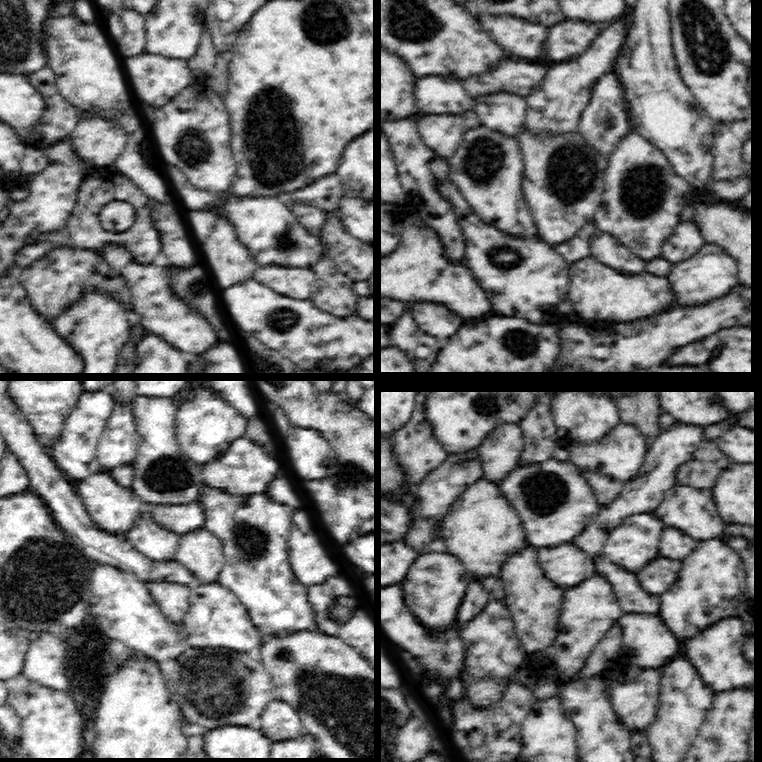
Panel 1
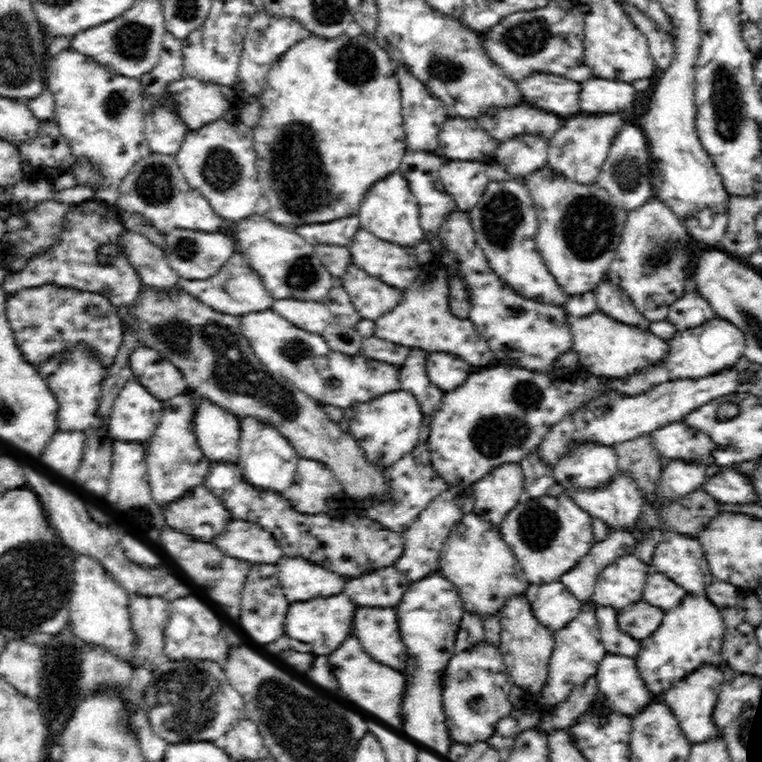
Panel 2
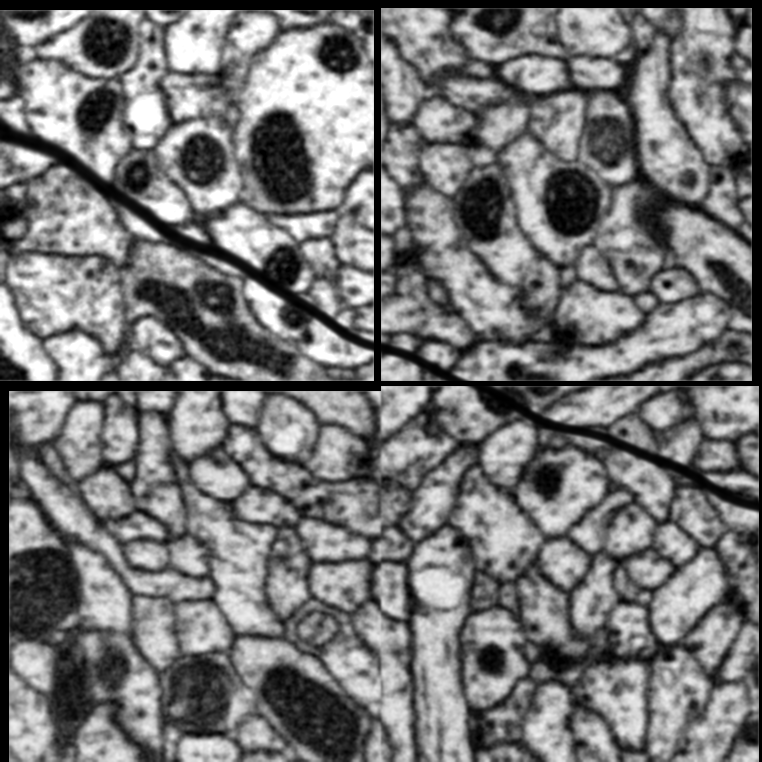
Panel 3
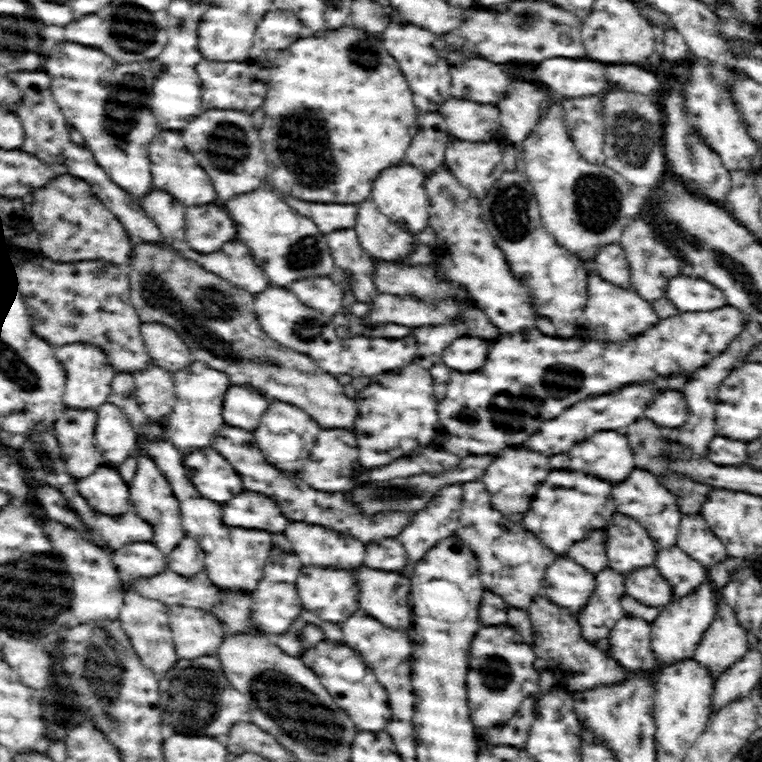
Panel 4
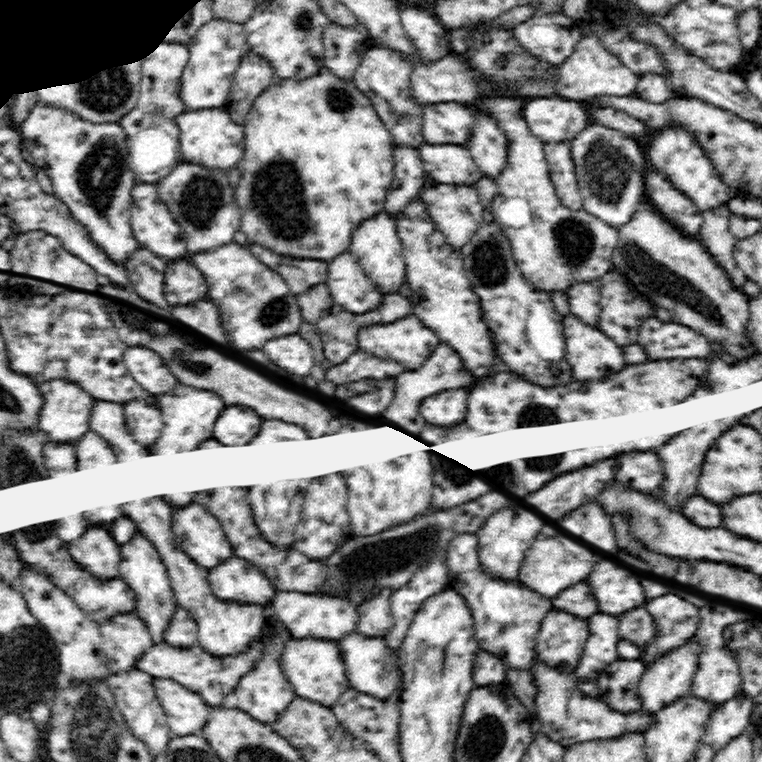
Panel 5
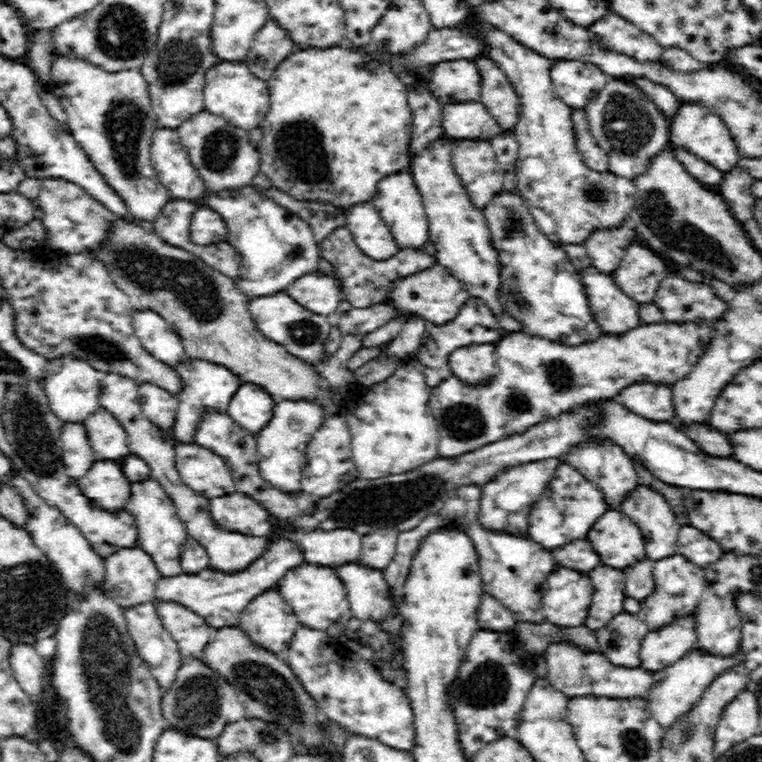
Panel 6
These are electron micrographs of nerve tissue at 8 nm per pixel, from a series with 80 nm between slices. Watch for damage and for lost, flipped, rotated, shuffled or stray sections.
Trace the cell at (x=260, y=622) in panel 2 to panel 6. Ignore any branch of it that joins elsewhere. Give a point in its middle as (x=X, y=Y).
(x=269, y=621)

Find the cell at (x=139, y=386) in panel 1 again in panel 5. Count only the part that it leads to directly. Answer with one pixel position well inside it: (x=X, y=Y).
(x=144, y=422)

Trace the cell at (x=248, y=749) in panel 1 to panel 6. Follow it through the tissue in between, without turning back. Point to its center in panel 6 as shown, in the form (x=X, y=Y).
(x=183, y=761)

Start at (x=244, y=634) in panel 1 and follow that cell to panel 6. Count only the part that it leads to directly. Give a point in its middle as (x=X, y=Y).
(x=192, y=634)

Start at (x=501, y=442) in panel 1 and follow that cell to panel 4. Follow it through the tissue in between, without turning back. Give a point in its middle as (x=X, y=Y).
(x=513, y=479)

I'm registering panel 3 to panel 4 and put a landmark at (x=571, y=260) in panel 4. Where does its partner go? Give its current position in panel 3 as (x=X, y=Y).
(x=545, y=260)

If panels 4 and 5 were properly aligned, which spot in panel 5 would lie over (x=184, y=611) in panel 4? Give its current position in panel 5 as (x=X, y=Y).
(x=176, y=687)

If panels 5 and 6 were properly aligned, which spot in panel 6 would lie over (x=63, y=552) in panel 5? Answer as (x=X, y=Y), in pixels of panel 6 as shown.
(x=72, y=487)

